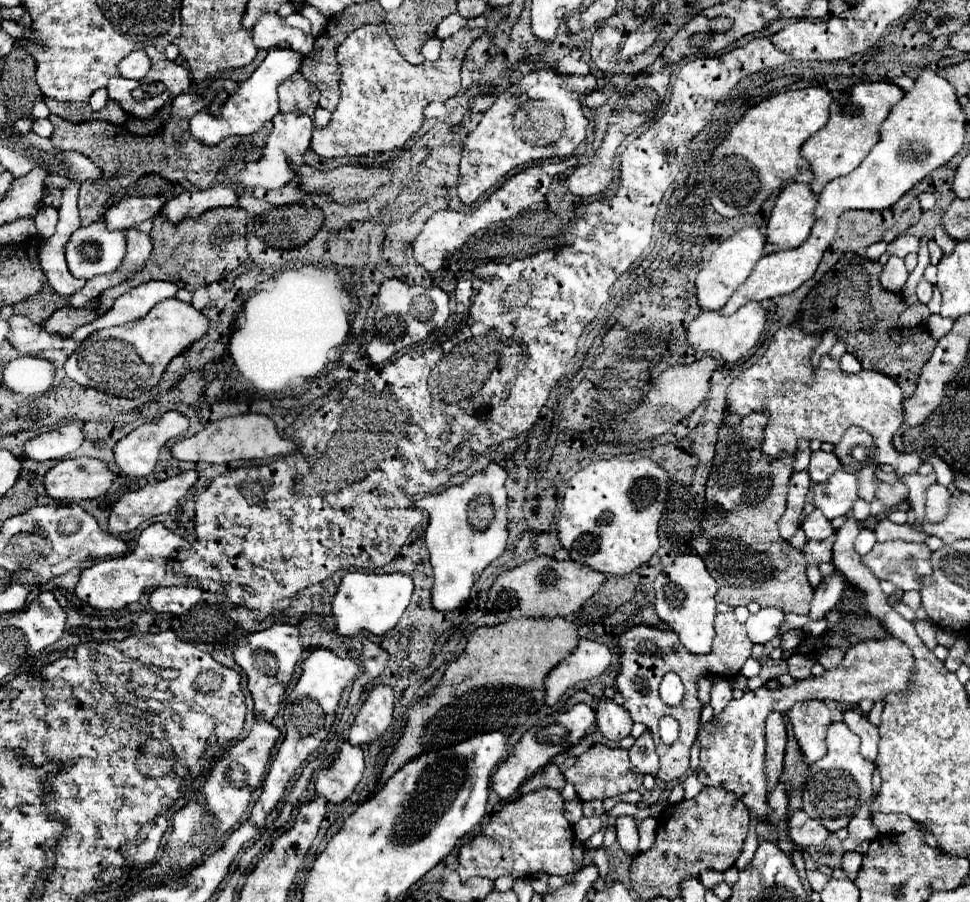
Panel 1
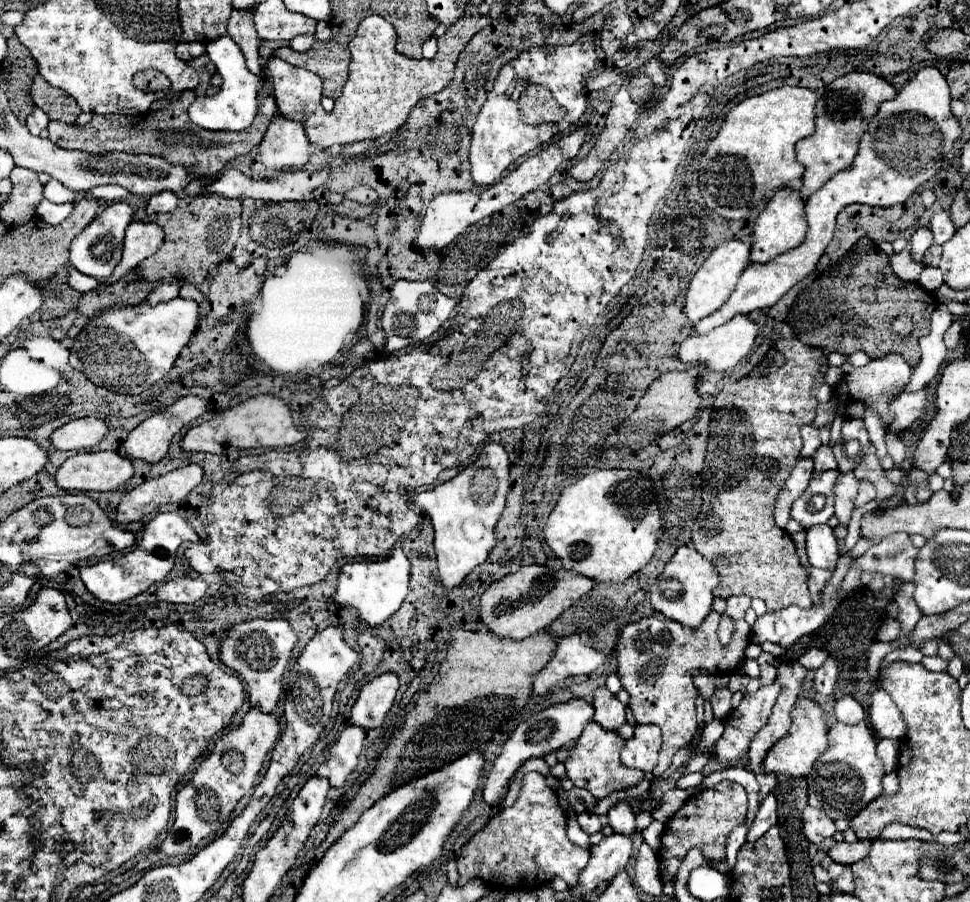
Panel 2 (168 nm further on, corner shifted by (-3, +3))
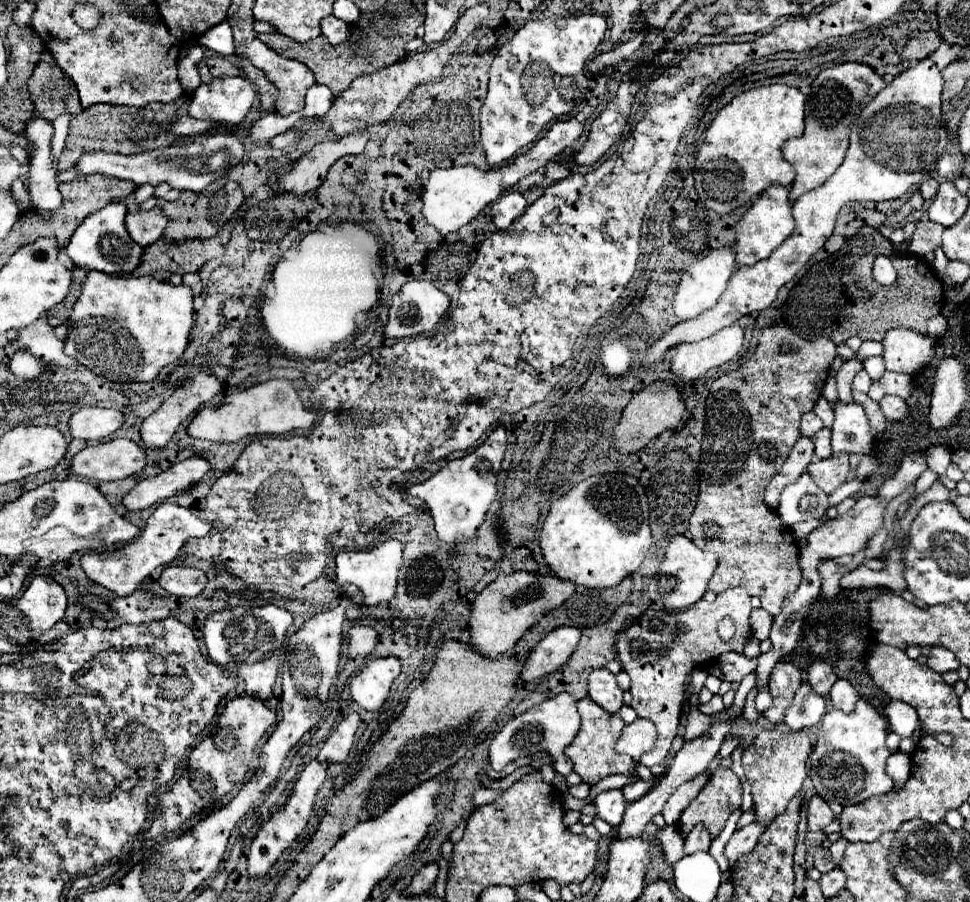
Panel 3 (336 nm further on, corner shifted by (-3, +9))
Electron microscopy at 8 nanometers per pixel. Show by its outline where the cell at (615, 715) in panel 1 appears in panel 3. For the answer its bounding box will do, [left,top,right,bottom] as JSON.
[589,667,623,713]

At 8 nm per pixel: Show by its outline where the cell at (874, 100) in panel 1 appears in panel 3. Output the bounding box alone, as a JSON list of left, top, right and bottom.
[783,63,885,201]

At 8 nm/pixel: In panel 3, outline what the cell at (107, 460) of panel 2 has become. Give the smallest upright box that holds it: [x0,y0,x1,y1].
[71,439,145,481]

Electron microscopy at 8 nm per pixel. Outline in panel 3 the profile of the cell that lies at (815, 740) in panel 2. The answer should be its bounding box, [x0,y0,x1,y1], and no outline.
[743,729,811,827]

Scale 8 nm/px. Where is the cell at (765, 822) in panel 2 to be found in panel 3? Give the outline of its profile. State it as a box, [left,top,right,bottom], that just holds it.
[725,823,765,867]

